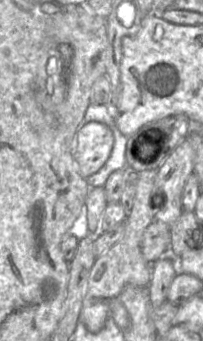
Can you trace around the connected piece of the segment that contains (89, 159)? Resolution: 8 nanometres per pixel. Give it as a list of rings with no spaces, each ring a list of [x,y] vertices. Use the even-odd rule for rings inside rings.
[[[100,122],[83,123],[76,134],[73,157],[84,178],[97,173],[108,160],[114,145],[111,129]]]

